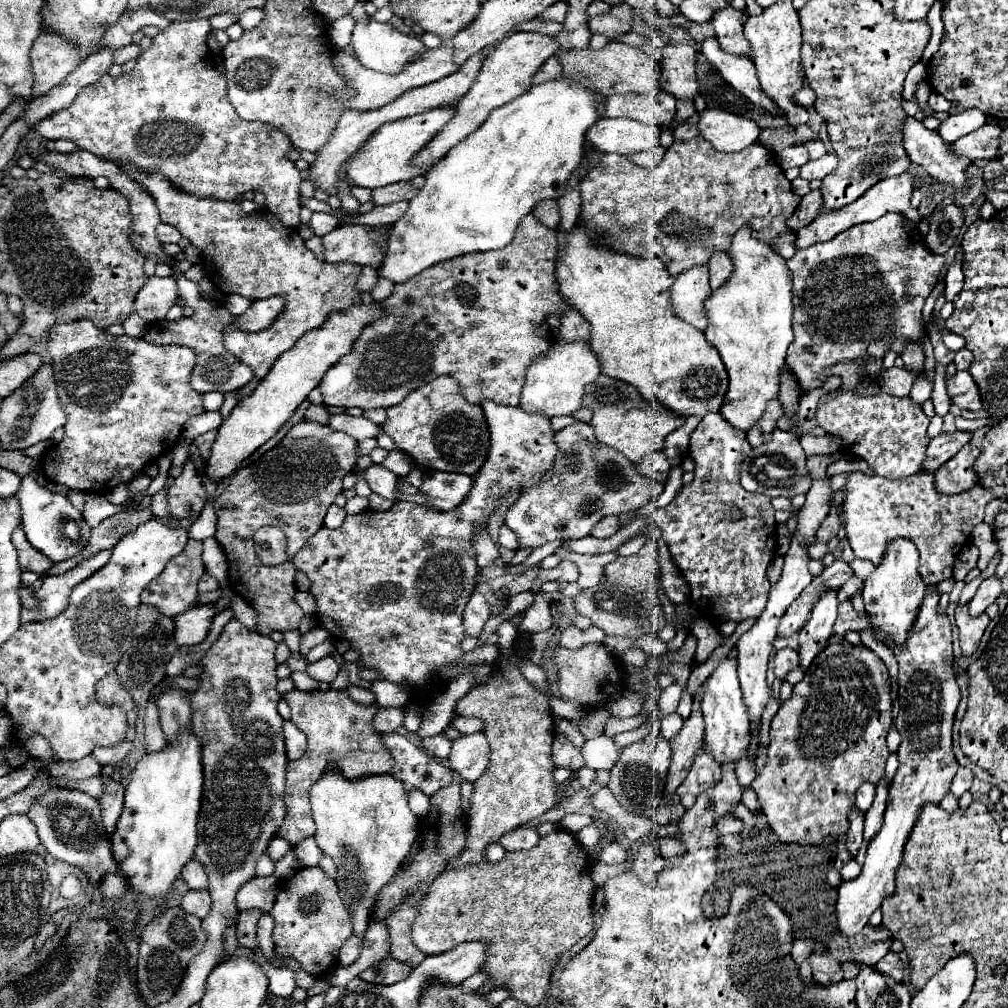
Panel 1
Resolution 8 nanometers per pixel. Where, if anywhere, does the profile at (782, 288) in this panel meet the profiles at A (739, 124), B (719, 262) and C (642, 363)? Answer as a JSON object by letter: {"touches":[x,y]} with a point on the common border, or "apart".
{"A":"apart","B":{"touches":[729,273]},"C":{"touches":[723,366]}}

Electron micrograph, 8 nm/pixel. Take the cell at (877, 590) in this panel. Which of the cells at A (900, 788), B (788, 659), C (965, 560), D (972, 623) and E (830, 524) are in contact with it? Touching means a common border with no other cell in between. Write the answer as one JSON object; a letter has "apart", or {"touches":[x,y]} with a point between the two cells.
{"A":{"touches":[908,628]},"B":"apart","C":"apart","D":"apart","E":"apart"}

